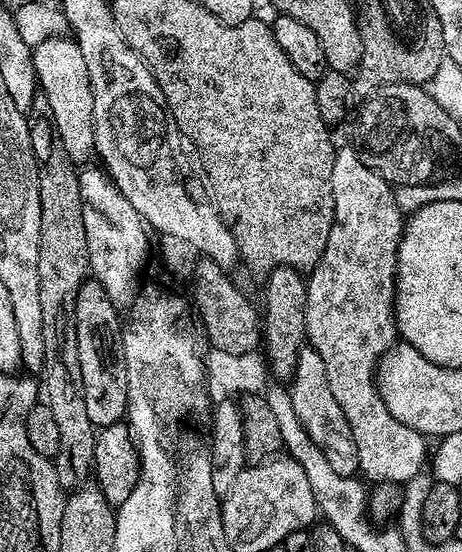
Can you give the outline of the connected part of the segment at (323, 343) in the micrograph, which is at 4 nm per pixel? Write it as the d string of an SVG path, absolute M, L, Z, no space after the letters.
M351 147L340 148L335 154L333 195L333 227L329 231L321 259L307 277L307 341L325 362L325 376L329 378L329 387L333 390L345 419L349 419L349 431L353 431L353 443L357 443L359 473L368 482L371 480L371 483L402 486L418 473L424 472L429 461L429 441L423 434L413 431L413 427L405 427L405 423L397 423L397 419L389 415L389 407L385 407L375 386L375 368L379 365L379 358L397 344L395 276L405 215L397 207L393 186L381 179L377 171L365 167L358 152Z

